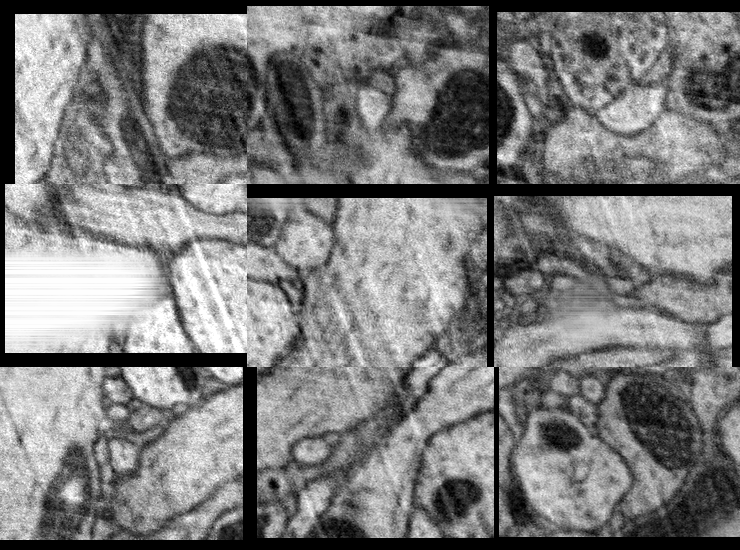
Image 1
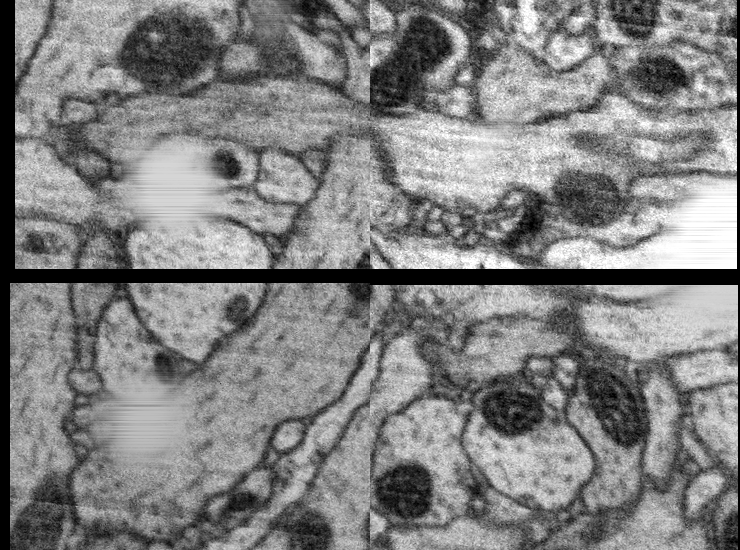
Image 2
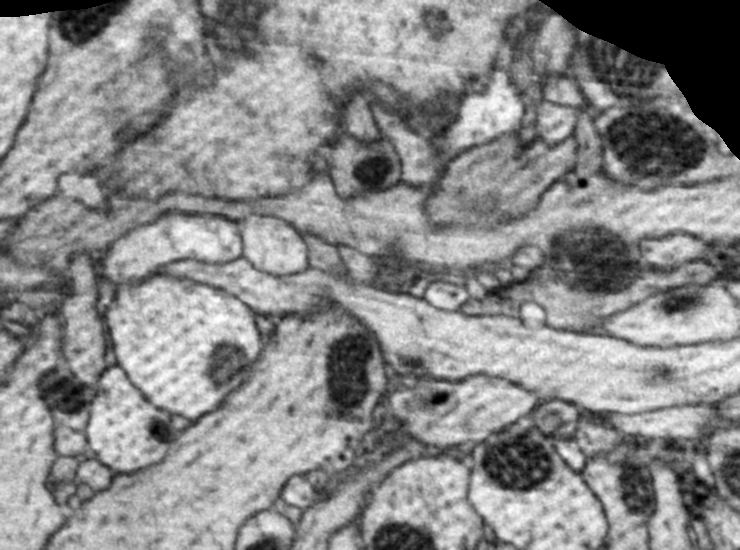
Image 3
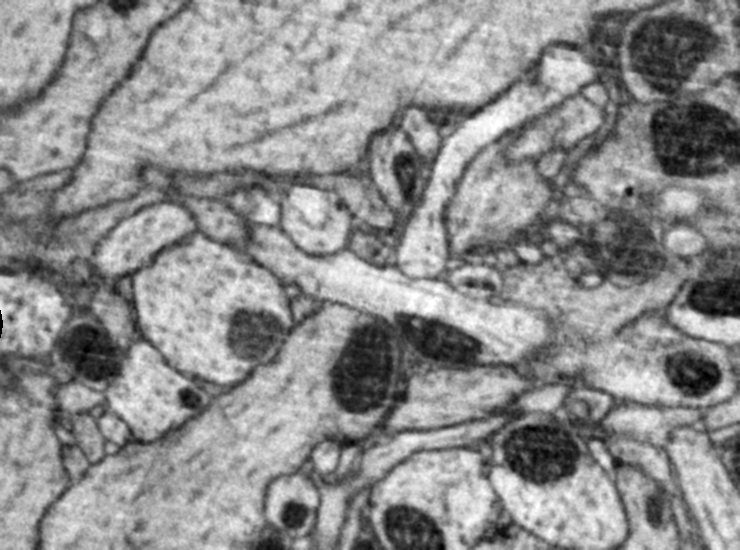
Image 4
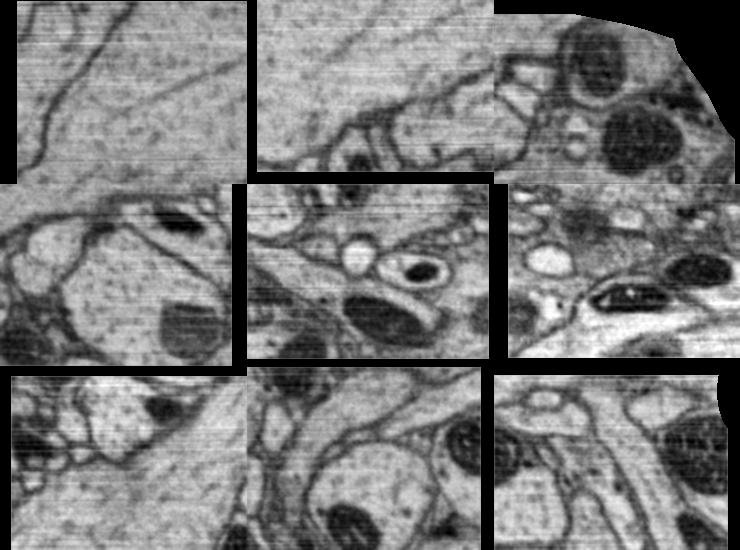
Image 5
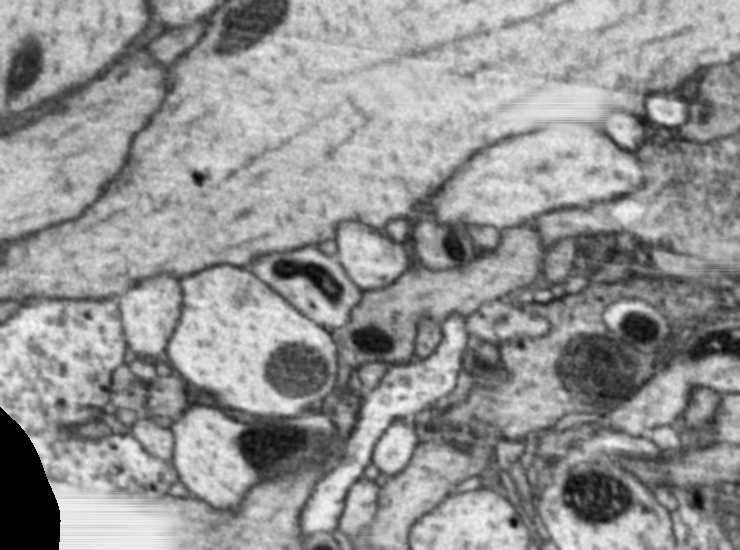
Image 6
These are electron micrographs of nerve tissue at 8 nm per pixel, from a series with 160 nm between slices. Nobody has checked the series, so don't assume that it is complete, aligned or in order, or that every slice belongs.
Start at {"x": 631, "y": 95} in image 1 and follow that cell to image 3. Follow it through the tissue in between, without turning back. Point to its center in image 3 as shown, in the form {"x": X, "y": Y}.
{"x": 556, "y": 123}

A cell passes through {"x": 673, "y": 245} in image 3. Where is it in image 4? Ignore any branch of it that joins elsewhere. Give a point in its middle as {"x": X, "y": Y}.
{"x": 681, "y": 239}

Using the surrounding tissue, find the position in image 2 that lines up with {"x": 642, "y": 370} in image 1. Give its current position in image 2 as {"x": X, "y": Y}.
{"x": 599, "y": 343}

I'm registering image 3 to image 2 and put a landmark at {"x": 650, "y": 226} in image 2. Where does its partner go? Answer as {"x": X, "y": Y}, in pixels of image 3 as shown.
{"x": 657, "y": 290}

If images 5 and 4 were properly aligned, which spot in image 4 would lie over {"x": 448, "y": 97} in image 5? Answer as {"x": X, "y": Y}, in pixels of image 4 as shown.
{"x": 489, "y": 118}

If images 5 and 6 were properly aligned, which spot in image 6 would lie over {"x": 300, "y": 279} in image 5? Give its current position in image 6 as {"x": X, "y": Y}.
{"x": 406, "y": 328}

